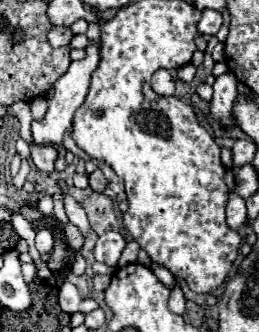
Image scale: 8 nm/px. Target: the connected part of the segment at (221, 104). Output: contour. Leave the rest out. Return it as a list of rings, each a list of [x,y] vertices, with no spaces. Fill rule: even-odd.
[[[232,71],[216,77],[214,97],[212,97],[212,101],[210,101],[210,111],[212,111],[212,117],[218,119],[224,127],[234,125],[232,105],[234,105],[234,99],[236,99],[236,95],[238,95],[236,87],[238,87],[238,81],[236,81],[236,77],[232,75]]]

